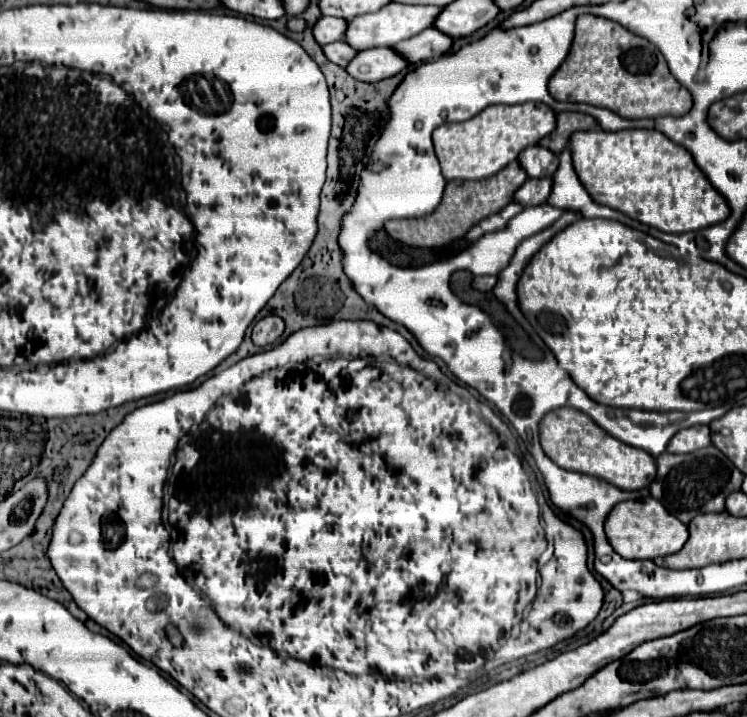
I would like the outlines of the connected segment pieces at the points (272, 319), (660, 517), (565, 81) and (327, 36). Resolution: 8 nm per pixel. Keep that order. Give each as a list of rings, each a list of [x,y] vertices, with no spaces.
[[[267,315],[255,323],[251,339],[255,345],[265,347],[275,343],[283,331],[285,331],[285,321],[279,315]]]
[[[643,497],[643,499],[629,499],[617,503],[607,521],[605,533],[613,549],[625,559],[655,559],[677,553],[689,539],[687,525],[673,517],[657,499]]]
[[[581,15],[577,17],[575,25],[575,39],[573,47],[565,59],[565,63],[555,71],[549,79],[549,93],[557,101],[571,101],[571,103],[589,103],[597,107],[605,107],[625,119],[643,119],[643,117],[661,117],[661,115],[685,115],[693,107],[691,93],[671,75],[665,57],[661,51],[647,41],[645,37],[633,35],[619,23],[597,17],[597,15]]]
[[[321,17],[317,21],[317,25],[313,27],[313,35],[315,35],[317,43],[327,45],[327,43],[345,39],[345,29],[347,29],[345,19],[341,19],[341,17]]]

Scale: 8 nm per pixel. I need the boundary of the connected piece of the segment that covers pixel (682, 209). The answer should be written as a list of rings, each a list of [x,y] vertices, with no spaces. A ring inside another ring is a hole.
[[[591,129],[573,133],[573,139],[569,141],[571,155],[573,155],[573,167],[585,185],[585,189],[593,195],[595,201],[601,205],[609,205],[645,225],[657,227],[667,233],[687,233],[705,229],[709,225],[721,223],[731,215],[731,209],[725,201],[725,197],[709,183],[705,173],[695,165],[691,153],[665,137],[657,129],[623,129],[623,131],[603,131],[603,129]]]

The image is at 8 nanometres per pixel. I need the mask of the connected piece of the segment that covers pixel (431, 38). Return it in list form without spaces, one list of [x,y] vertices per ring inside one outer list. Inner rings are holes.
[[[425,29],[425,33],[419,33],[417,37],[411,37],[409,41],[401,41],[401,45],[395,45],[409,57],[411,63],[417,61],[429,61],[431,55],[445,55],[453,45],[453,39],[437,29]]]

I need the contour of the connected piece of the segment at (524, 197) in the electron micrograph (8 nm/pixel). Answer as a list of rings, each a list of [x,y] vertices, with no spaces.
[[[541,177],[541,179],[527,179],[519,191],[515,193],[515,201],[521,205],[543,205],[547,203],[549,195],[553,189],[553,179],[551,177]]]

